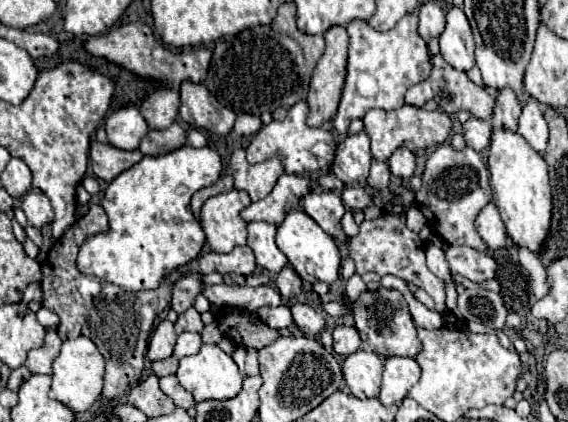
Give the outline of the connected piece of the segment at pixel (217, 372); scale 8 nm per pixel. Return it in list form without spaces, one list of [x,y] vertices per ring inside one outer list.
[[[201,345],[199,353],[183,357],[179,361],[177,379],[195,397],[195,401],[205,401],[205,399],[231,399],[231,397],[235,397],[241,391],[243,375],[239,373],[235,361],[225,351],[221,351],[217,345]]]

